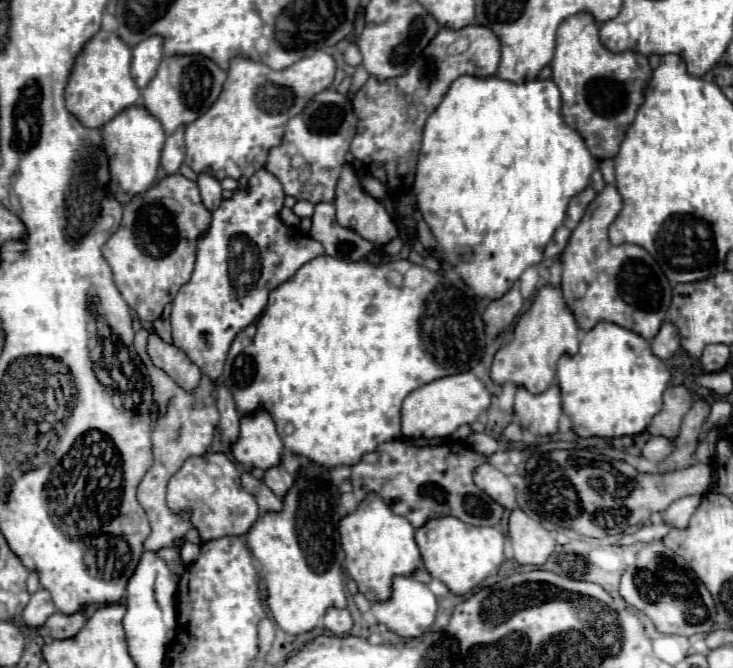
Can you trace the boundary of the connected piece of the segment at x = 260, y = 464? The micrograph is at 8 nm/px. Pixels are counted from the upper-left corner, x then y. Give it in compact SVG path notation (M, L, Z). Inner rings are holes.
M257 411L251 417L241 417L239 441L231 449L233 457L249 471L267 471L269 467L277 467L285 455L277 427L267 411Z

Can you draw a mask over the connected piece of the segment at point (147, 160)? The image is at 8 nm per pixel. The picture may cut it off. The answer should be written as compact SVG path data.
M137 105L121 111L103 127L103 147L109 159L111 173L109 191L119 203L127 203L129 199L133 199L133 195L147 191L155 183L163 143L165 133L161 123L155 117L151 117L143 107Z

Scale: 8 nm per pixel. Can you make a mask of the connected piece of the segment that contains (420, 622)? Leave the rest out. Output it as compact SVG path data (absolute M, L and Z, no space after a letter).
M395 577L393 581L393 595L389 601L385 603L375 603L371 607L375 619L379 623L383 623L389 631L393 631L395 635L403 637L403 639L413 639L423 635L435 621L437 615L437 599L435 595L429 591L427 585L419 583L413 577Z

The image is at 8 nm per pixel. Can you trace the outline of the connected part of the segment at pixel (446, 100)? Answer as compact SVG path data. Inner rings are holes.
M463 75L457 81L453 81L447 95L443 97L439 107L429 115L429 119L425 123L417 171L415 171L415 183L413 183L417 209L423 215L423 221L429 225L431 233L435 235L445 261L453 265L453 271L463 279L463 283L467 287L473 289L473 293L479 299L491 299L491 301L501 299L501 295L505 295L505 291L509 291L509 287L519 279L519 275L527 267L537 265L543 259L545 245L551 241L555 229L561 227L567 217L567 205L569 205L571 197L575 197L589 185L589 177L597 169L597 161L591 157L585 141L577 135L577 131L567 127L567 123L563 121L559 111L561 111L561 95L559 95L557 85L551 79L545 79L545 81L535 79L535 81L529 81L523 85L515 85L515 83L503 81L499 77L477 79L477 77Z

